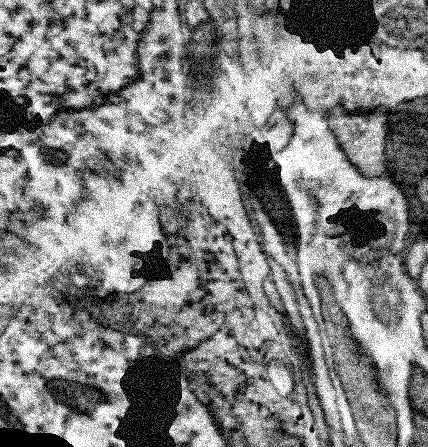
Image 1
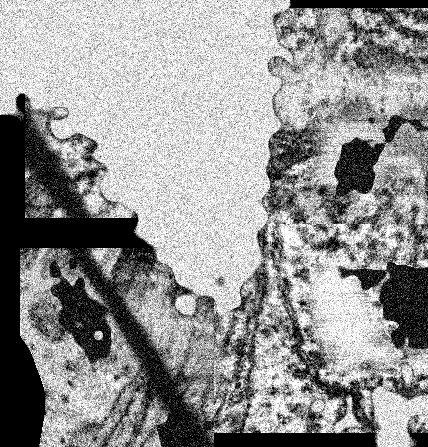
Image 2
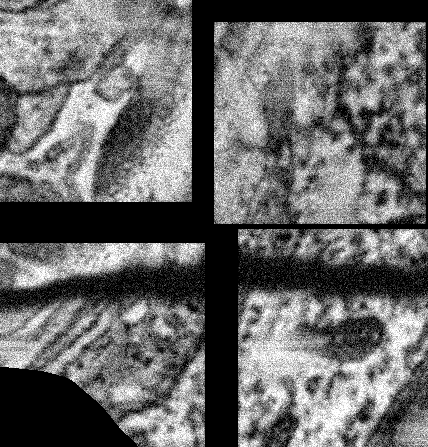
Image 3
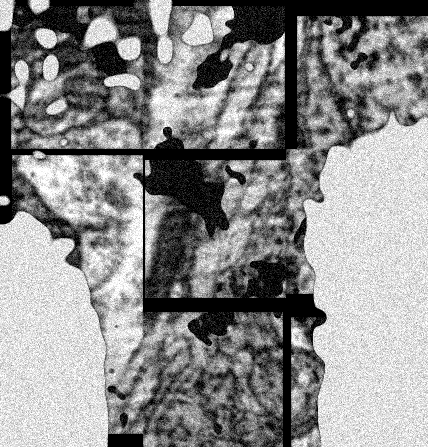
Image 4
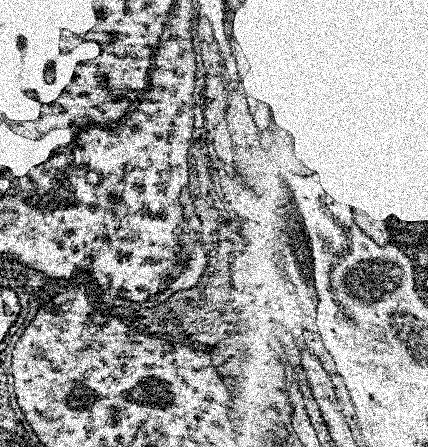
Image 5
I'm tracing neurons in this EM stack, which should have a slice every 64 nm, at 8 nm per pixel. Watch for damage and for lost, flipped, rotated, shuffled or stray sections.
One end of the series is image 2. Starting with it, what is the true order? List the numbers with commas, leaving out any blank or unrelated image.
2, 5, 4, 3, 1

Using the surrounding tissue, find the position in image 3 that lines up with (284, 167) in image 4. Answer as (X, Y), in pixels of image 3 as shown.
(277, 138)

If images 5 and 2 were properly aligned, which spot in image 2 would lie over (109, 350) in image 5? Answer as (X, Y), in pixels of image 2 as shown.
(308, 207)

